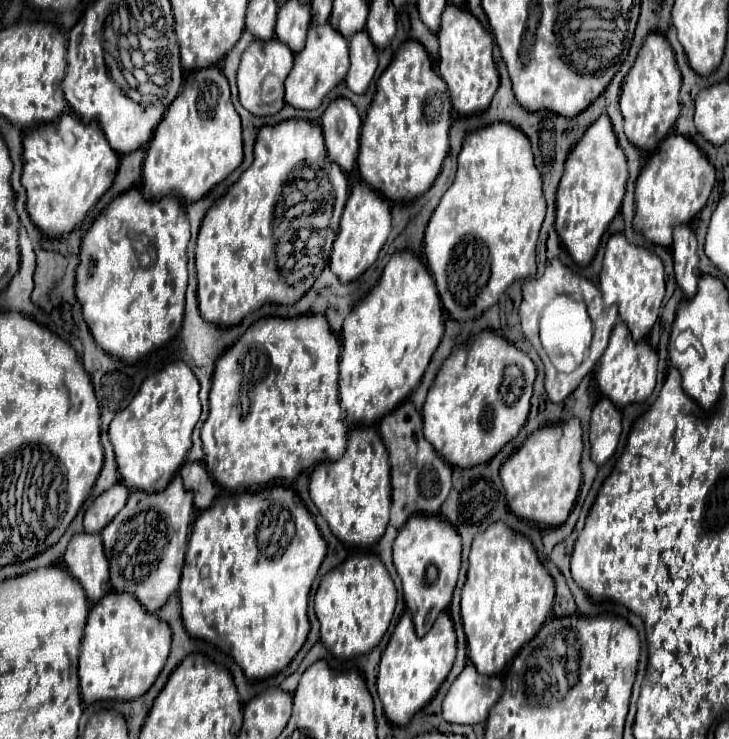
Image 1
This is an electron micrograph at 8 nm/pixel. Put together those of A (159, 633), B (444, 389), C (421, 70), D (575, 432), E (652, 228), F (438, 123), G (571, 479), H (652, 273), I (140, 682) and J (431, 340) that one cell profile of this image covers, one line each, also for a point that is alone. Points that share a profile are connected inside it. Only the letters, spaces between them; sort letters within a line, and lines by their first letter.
A I
B
C F
D G
E
H
J

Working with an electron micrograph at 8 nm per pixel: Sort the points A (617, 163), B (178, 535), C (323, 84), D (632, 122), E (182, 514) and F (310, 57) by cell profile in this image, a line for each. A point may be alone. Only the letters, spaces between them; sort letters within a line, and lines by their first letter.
A
B E
C F
D

